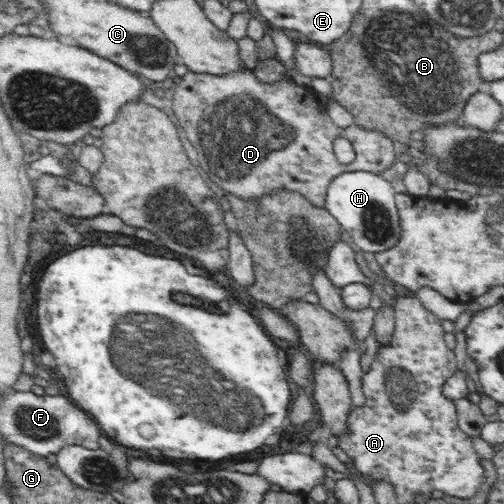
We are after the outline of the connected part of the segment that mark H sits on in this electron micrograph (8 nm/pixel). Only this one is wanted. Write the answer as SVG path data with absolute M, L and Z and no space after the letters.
M345 170L330 181L324 207L358 248L366 253L381 253L394 248L401 234L395 194L386 176L368 171Z

